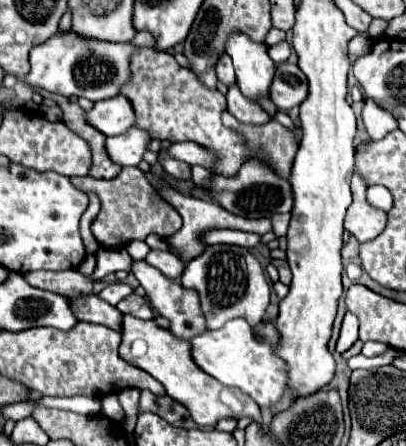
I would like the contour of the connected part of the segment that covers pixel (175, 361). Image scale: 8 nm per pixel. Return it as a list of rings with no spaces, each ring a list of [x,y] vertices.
[[[123,315],[123,341],[119,347],[119,355],[127,363],[147,371],[151,377],[161,381],[167,395],[179,401],[183,407],[187,407],[193,421],[201,427],[215,425],[221,419],[241,419],[241,417],[251,417],[255,419],[255,423],[263,425],[261,409],[249,395],[243,395],[235,387],[221,385],[217,379],[211,379],[211,375],[203,375],[203,369],[199,369],[197,363],[191,359],[191,343],[175,339],[167,329],[157,327],[153,321]]]

